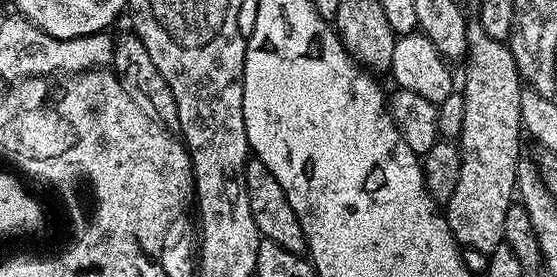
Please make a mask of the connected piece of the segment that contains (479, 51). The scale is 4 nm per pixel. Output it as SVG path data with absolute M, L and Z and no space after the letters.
M479 21L469 22L466 41L468 42L466 56L468 68L464 71L464 88L462 88L466 101L466 118L462 121L462 133L458 140L462 169L458 175L458 186L454 189L454 197L450 197L446 205L446 218L452 230L452 236L461 248L469 247L490 253L498 244L504 242L506 209L510 209L514 201L516 170L518 161L522 158L522 151L520 151L522 80L518 65L512 56L511 46L503 39L490 37L490 33L486 33L486 29Z

